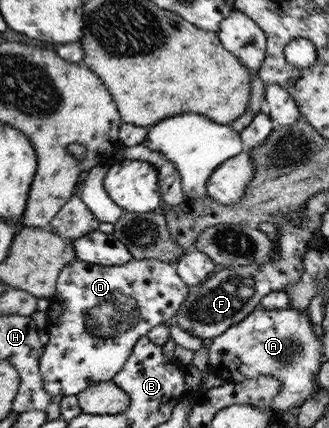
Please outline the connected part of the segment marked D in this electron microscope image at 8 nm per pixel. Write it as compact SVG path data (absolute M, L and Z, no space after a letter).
M154 258L132 259L122 266L100 266L76 260L60 270L55 284L56 292L46 310L49 340L39 360L43 385L53 399L77 396L92 383L112 381L126 364L136 341L154 327L173 322L180 305L190 295L190 288L177 274L175 264Z

